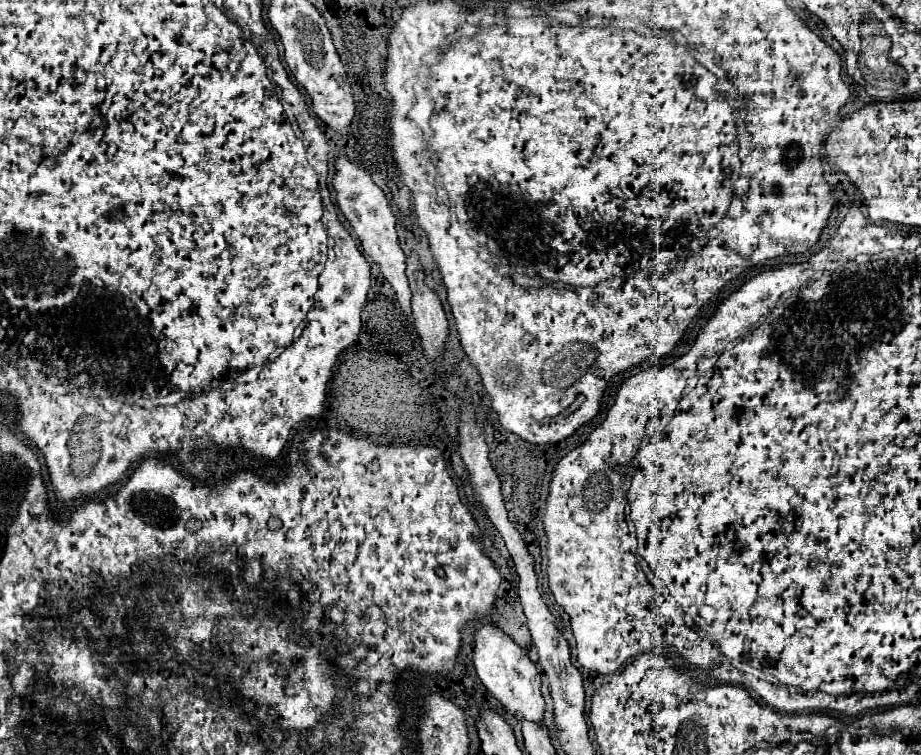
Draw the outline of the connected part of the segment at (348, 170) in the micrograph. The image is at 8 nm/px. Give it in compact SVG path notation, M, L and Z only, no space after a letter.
M345 154L337 156L335 170L337 172L335 172L335 178L333 178L333 188L335 188L337 204L339 204L341 212L351 222L355 234L361 240L365 254L381 266L381 274L391 282L393 288L397 288L397 300L399 300L401 308L405 310L405 314L409 316L411 314L411 308L409 308L411 290L409 290L407 276L405 276L405 254L399 246L397 232L395 232L395 216L391 212L391 206L389 206L383 190L371 180L369 172L355 166Z

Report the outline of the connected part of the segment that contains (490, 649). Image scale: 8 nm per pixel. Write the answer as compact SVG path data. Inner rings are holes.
M477 622L475 624L475 644L473 644L473 664L477 676L485 684L485 688L505 706L507 712L517 718L539 720L543 718L543 696L541 696L541 678L535 664L529 660L527 652L513 642L505 632L501 632L493 622Z

